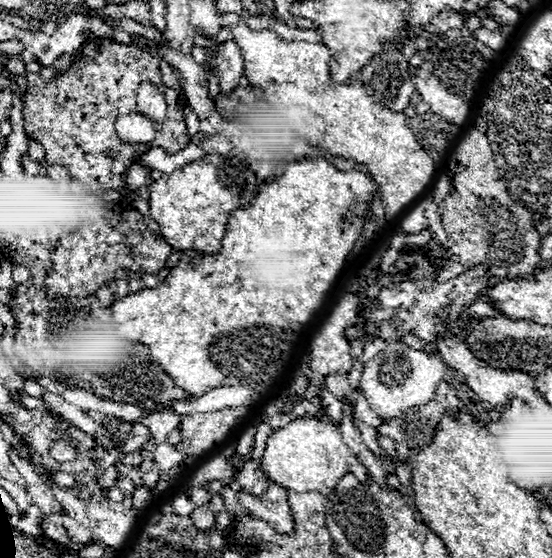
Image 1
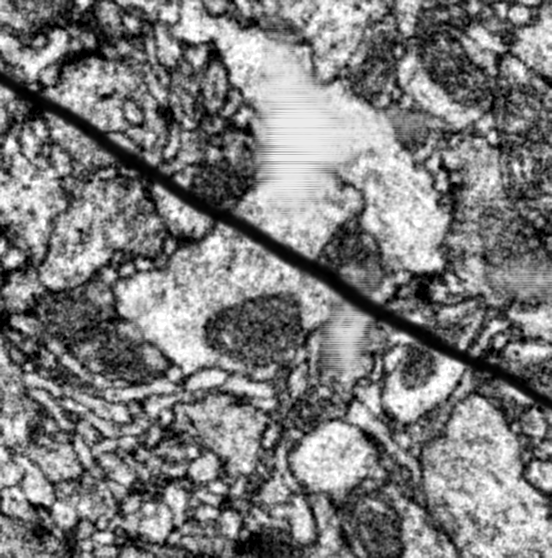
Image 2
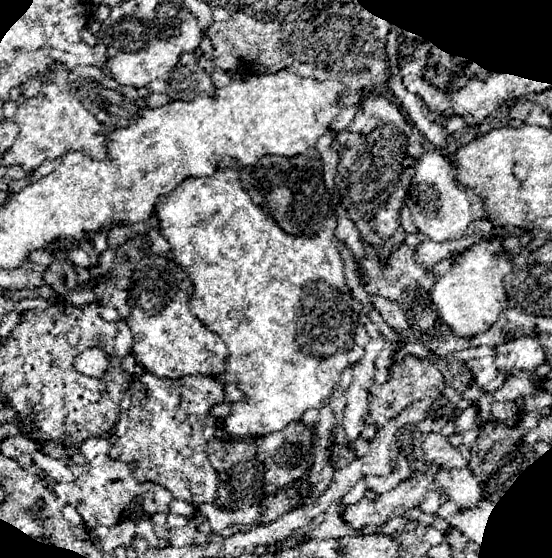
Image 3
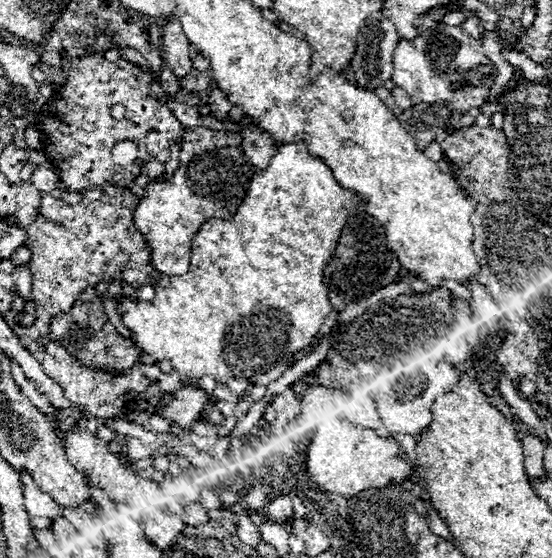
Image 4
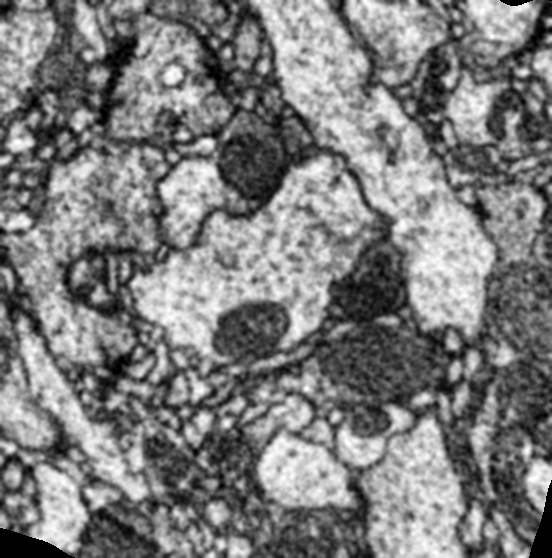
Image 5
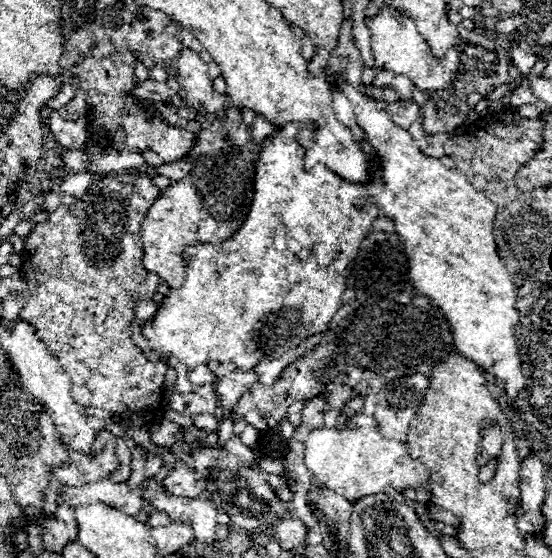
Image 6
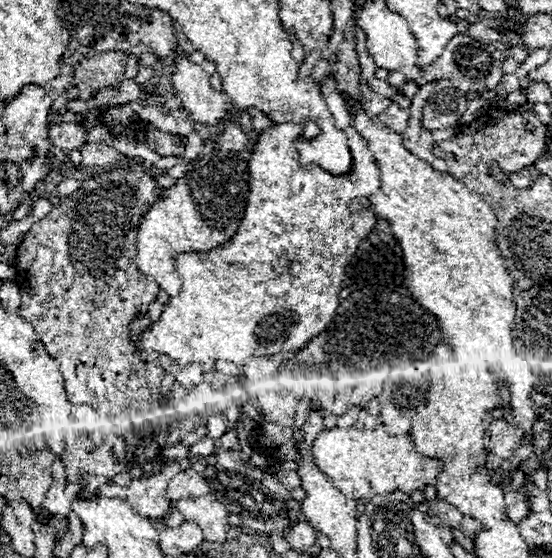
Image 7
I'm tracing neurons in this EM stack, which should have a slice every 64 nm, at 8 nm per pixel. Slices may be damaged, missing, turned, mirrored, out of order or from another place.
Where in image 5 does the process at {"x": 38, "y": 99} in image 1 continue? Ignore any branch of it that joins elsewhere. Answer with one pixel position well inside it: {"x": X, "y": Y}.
{"x": 136, "y": 96}

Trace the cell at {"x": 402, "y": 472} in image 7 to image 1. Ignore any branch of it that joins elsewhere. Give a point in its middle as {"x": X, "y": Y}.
{"x": 310, "y": 456}

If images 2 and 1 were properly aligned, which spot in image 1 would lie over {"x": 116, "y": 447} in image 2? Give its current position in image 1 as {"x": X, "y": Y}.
{"x": 129, "y": 466}

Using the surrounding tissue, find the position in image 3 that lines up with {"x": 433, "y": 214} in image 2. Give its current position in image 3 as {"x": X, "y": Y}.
{"x": 267, "y": 96}

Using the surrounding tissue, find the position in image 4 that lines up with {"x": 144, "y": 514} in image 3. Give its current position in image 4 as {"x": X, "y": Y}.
{"x": 3, "y": 251}

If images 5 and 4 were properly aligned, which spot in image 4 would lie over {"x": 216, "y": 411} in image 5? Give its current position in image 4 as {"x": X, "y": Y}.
{"x": 248, "y": 426}

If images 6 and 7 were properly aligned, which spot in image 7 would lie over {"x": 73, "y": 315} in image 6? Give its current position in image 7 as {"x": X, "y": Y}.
{"x": 67, "y": 316}

